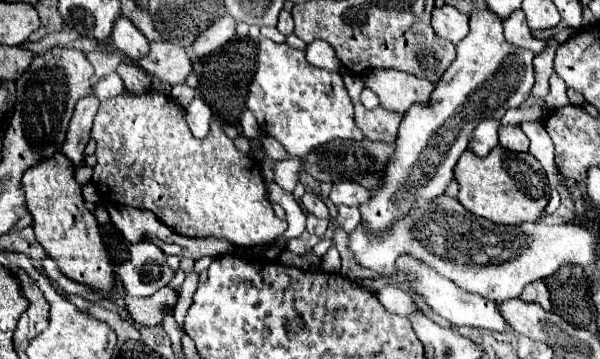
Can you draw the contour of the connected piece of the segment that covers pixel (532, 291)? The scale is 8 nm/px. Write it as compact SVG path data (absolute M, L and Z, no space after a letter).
M543 279L535 281L535 283L529 283L525 289L523 289L523 295L519 297L527 303L539 303L541 307L545 309L551 309L551 299L549 299L549 289L545 285Z

